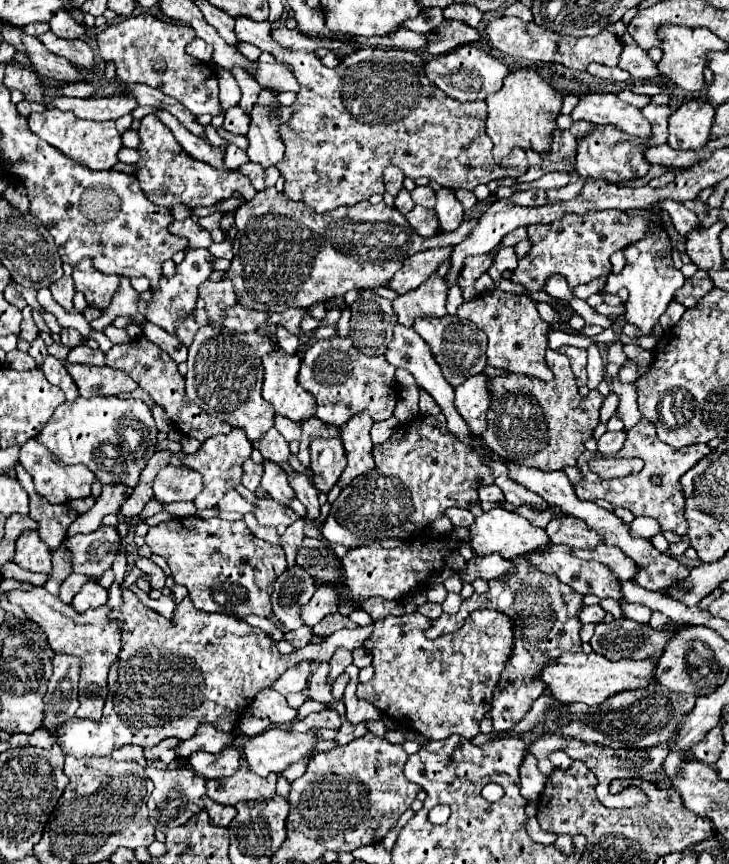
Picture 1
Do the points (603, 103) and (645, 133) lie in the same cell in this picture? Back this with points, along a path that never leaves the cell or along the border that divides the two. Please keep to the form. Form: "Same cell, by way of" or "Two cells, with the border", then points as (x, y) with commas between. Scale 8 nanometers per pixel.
Same cell, by way of (641, 132)

